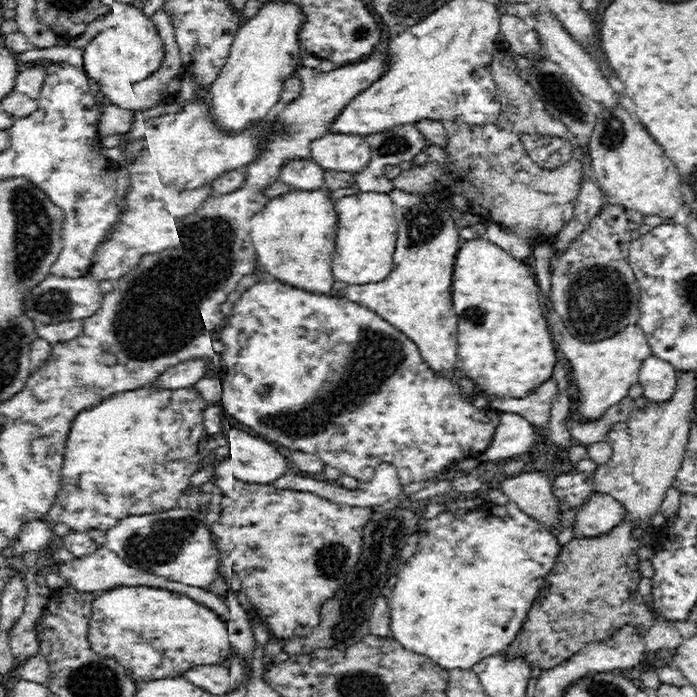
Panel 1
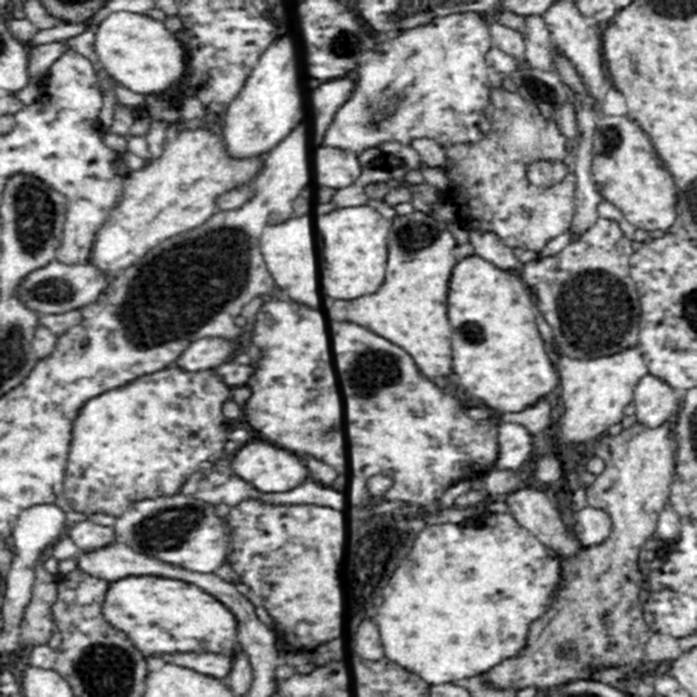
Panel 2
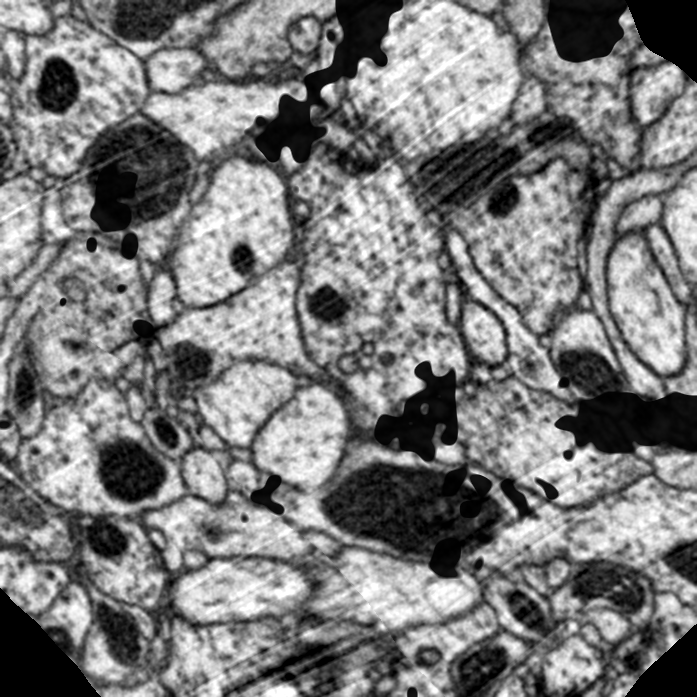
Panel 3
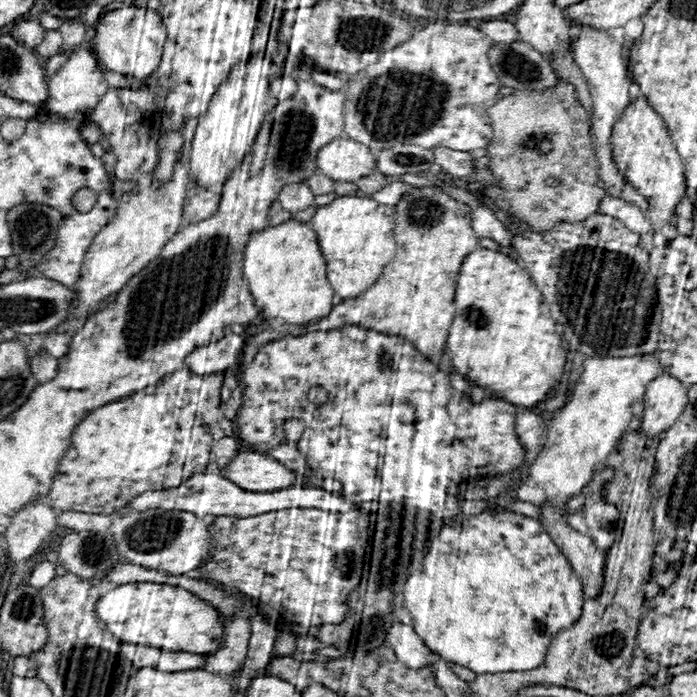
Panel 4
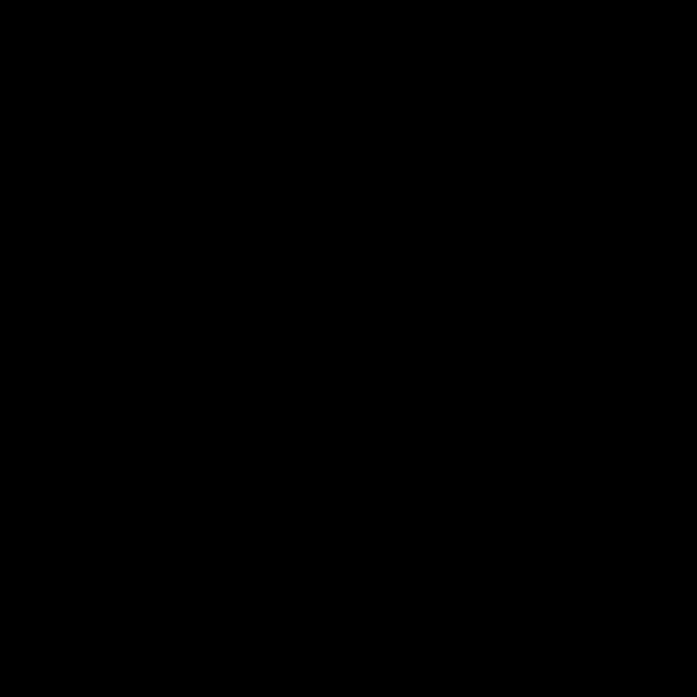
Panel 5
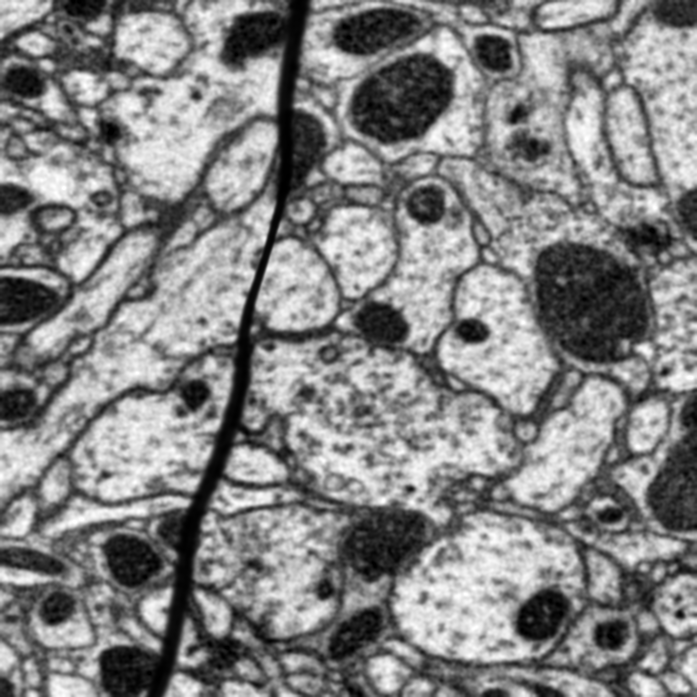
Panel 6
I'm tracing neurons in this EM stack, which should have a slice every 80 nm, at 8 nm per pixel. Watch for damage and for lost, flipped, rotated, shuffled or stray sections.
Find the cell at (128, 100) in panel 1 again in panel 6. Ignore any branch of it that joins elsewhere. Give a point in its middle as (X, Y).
(156, 42)

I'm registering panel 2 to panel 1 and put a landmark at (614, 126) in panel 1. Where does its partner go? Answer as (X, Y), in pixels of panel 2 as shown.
(611, 139)

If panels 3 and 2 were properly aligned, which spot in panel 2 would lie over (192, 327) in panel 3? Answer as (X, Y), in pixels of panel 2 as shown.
(446, 252)

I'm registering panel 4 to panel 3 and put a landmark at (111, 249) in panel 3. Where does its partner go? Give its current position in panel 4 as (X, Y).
(563, 228)

